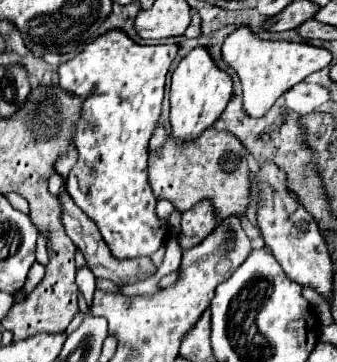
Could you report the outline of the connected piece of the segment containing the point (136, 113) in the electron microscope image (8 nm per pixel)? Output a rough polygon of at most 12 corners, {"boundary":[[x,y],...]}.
{"boundary":[[109,30],[59,66],[83,96],[67,192],[115,258],[157,252],[147,144],[175,44]]}

